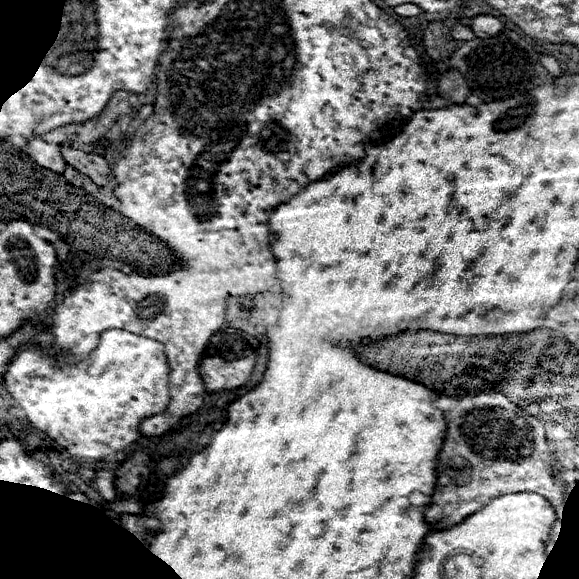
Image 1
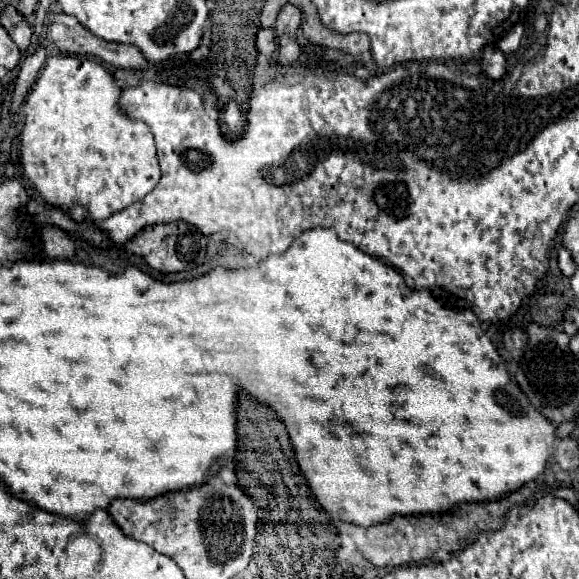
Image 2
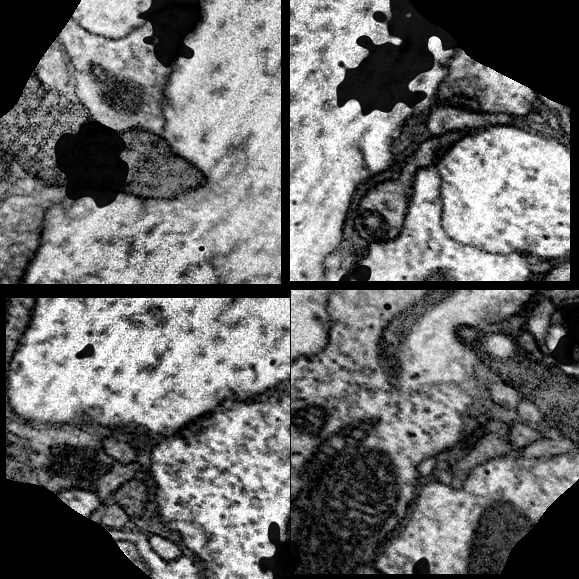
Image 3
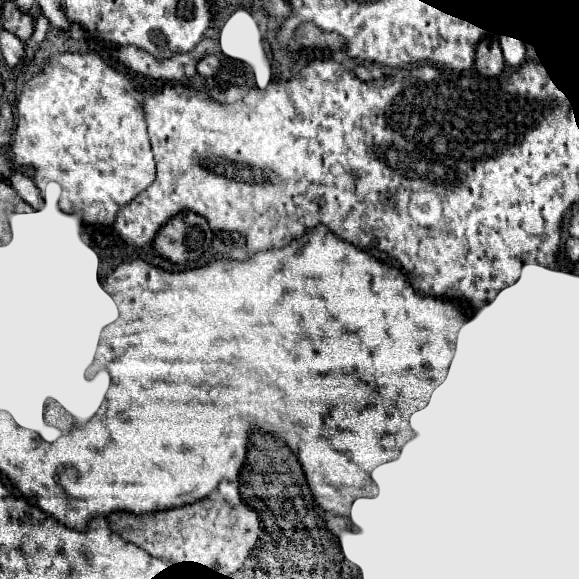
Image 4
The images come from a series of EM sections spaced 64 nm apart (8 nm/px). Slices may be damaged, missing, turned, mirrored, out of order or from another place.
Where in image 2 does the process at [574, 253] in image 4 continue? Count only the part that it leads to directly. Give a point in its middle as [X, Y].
[565, 261]

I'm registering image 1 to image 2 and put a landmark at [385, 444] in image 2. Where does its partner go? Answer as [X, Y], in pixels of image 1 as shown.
[493, 249]

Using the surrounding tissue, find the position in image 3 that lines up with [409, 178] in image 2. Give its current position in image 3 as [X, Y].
[316, 446]

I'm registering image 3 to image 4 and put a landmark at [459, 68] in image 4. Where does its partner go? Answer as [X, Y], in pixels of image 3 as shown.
[379, 549]

